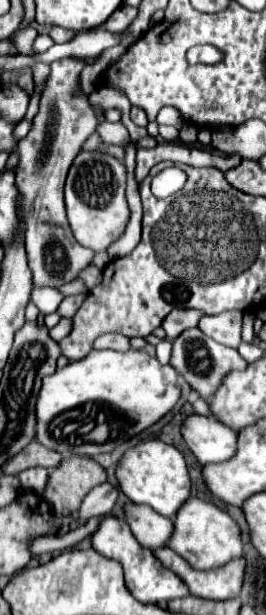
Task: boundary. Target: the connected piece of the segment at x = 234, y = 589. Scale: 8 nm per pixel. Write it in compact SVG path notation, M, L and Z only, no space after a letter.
M168 547L154 549L154 557L160 559L160 563L176 573L190 589L194 597L202 599L236 599L242 589L242 577L244 577L244 559L236 557L228 561L222 567L208 569L208 571L198 571L188 565L178 553L174 553Z

